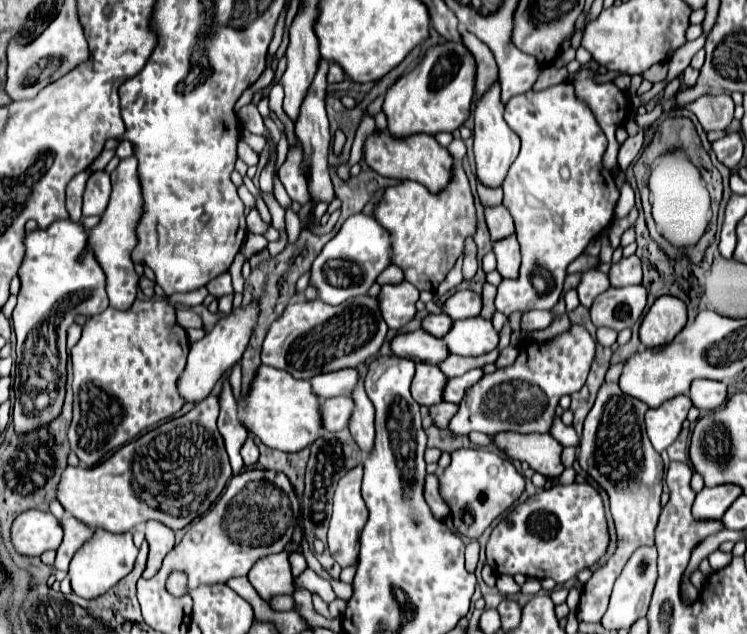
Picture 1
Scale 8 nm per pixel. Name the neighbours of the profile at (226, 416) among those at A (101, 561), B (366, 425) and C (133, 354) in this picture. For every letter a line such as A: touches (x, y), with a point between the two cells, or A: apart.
A: apart
B: apart
C: apart

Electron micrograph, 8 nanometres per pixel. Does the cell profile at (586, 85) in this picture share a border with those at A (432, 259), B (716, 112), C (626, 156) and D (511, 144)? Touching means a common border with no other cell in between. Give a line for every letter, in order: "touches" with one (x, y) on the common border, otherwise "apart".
A: apart
B: apart
C: touches (617, 157)
D: apart

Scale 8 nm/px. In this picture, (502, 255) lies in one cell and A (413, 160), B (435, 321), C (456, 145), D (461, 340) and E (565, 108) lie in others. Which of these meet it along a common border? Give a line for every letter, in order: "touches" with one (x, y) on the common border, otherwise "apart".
A: apart
B: apart
C: apart
D: apart
E: touches (520, 260)

